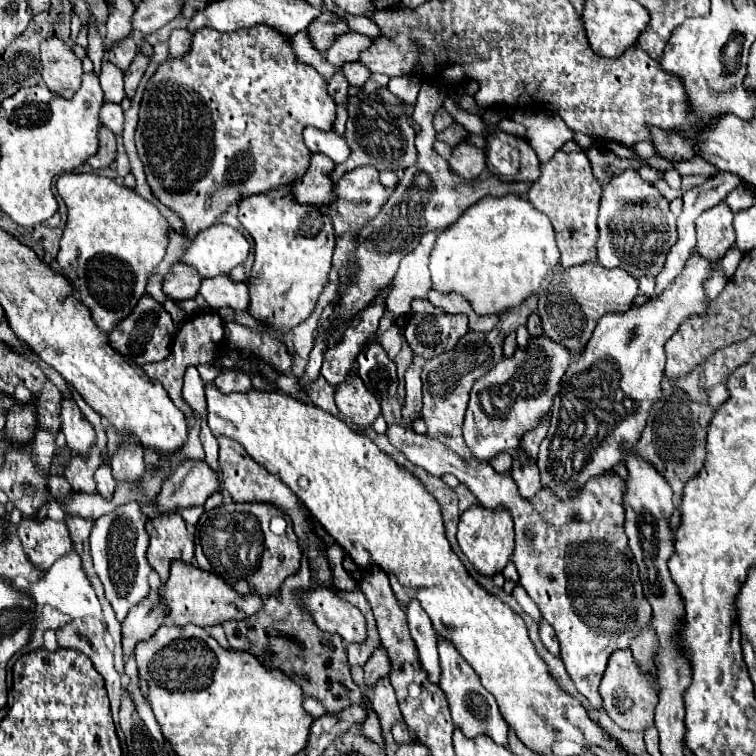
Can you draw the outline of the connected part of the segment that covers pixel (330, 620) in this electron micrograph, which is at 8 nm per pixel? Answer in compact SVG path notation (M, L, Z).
M318 587L304 591L300 597L322 631L336 633L346 643L362 643L366 639L364 615L338 593L332 593L326 587Z

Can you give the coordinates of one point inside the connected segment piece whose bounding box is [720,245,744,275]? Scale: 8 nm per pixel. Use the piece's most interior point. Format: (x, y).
(732, 258)

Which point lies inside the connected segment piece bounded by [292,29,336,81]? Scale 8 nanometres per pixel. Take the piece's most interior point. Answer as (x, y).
(305, 51)

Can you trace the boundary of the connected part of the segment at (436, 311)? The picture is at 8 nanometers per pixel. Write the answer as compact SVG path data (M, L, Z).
M414 299L412 301L412 313L424 313L424 315L442 315L444 311L440 307L434 307L428 299Z

